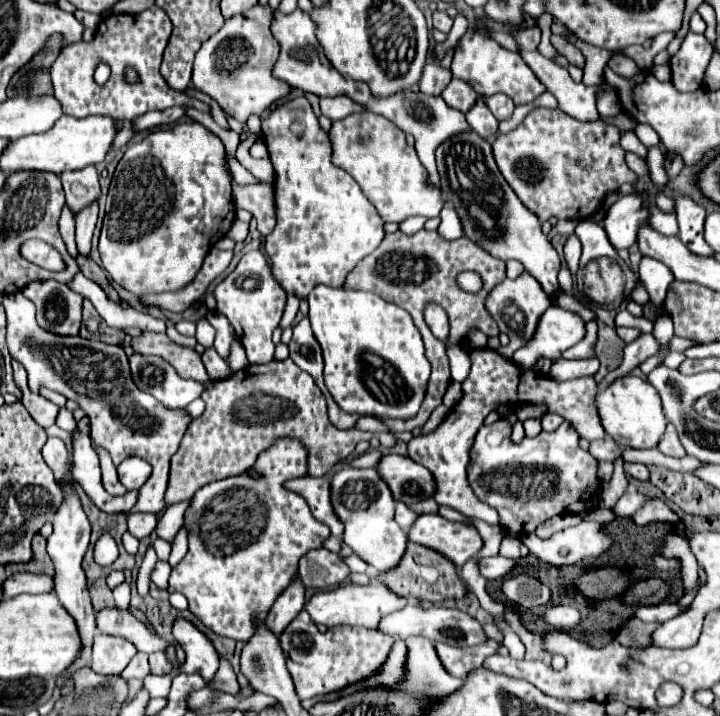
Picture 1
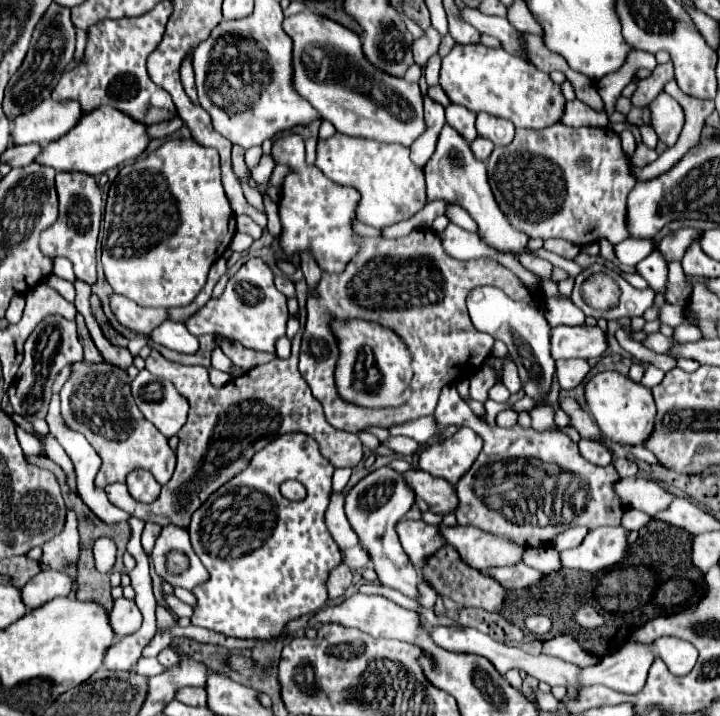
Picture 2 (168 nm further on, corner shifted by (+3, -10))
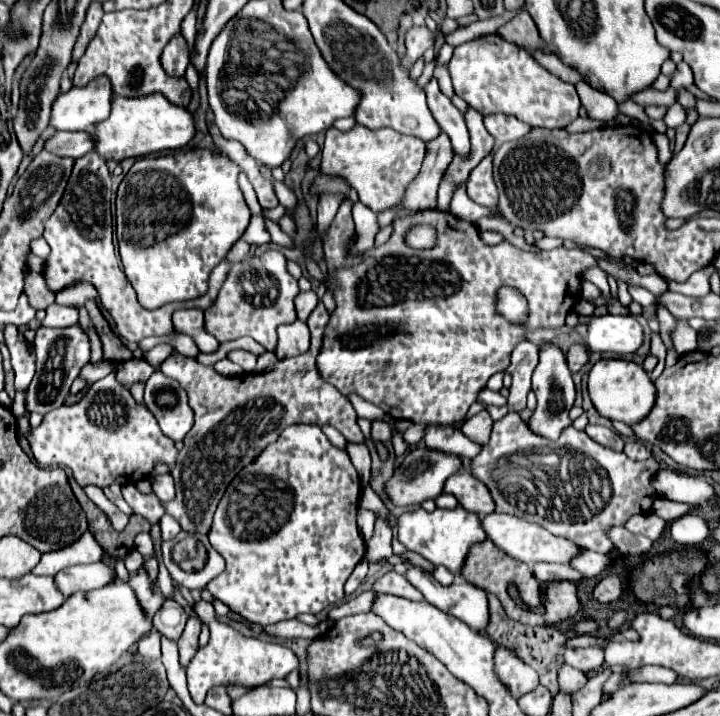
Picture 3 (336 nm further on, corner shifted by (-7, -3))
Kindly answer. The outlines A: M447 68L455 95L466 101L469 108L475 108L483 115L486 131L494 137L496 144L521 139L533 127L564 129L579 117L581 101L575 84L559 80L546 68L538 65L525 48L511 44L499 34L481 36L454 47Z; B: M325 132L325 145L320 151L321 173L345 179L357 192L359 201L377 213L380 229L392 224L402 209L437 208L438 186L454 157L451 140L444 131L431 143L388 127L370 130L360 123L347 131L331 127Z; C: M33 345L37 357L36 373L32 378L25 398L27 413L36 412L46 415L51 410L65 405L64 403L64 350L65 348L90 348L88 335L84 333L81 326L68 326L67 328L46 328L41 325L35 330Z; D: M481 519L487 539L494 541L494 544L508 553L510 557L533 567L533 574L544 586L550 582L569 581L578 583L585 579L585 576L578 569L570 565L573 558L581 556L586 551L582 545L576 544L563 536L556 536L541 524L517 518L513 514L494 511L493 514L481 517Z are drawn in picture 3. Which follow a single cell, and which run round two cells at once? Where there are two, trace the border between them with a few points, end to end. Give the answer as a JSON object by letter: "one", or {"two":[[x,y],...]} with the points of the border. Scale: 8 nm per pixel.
{"A":{"two":[[483,115],[501,112],[514,115],[521,121],[533,126]]},"B":{"two":[[425,143],[426,152],[421,166],[405,186],[401,198],[391,207],[377,213]]},"C":"one","D":{"two":[[569,565],[566,563],[539,561],[532,566]]}}

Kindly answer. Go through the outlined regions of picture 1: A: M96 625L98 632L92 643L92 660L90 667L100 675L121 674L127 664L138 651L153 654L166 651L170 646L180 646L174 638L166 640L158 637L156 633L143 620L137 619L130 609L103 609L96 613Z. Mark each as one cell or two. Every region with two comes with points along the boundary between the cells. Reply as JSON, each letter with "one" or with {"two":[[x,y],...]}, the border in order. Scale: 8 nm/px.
{"A":{"two":[[98,632],[120,635],[132,642],[138,650]]}}

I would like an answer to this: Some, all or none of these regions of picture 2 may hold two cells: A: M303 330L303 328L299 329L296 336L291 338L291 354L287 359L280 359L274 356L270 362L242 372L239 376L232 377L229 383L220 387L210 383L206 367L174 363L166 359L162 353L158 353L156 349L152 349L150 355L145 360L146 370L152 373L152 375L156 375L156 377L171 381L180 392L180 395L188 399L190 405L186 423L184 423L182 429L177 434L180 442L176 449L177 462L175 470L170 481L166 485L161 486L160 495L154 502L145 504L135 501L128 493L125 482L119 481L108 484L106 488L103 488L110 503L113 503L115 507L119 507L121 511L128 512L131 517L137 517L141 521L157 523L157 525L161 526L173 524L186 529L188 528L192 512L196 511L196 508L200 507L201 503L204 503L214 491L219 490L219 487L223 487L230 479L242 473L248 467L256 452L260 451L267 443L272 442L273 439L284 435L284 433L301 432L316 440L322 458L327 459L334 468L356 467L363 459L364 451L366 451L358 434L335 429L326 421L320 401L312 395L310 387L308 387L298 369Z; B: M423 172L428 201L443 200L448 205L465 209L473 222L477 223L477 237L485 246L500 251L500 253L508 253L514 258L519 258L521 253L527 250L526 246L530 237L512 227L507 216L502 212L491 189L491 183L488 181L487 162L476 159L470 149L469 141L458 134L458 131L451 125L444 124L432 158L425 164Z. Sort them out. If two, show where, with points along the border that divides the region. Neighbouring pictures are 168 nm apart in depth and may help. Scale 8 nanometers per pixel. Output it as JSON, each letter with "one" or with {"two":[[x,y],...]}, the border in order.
{"A":"one","B":"one"}

